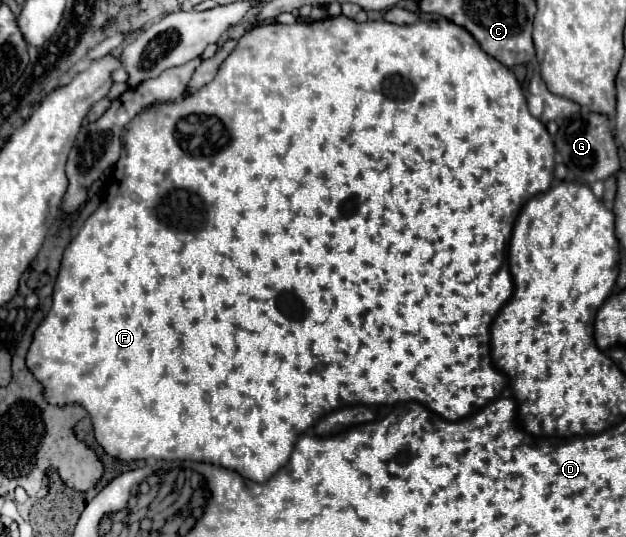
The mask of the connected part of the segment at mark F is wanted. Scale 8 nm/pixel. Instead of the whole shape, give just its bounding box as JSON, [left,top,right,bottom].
[27,16,555,482]

